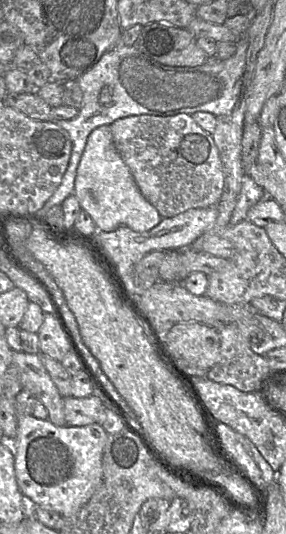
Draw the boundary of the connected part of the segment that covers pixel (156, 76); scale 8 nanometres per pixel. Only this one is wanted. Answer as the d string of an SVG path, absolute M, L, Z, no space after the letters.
M247 33L243 34L235 45L236 52L229 59L218 60L217 58L212 58L207 63L195 67L160 64L133 45L127 46L121 41L108 50L96 64L76 79L83 92L82 106L77 116L70 120L51 121L56 122L69 134L72 141L72 152L60 185L42 208L46 208L48 212L50 208L62 204L66 198L74 193L77 168L81 156L88 136L96 128L110 125L118 119L135 115L174 116L178 114L191 115L197 112L208 112L216 117L230 115L243 90L243 76L248 48Z

